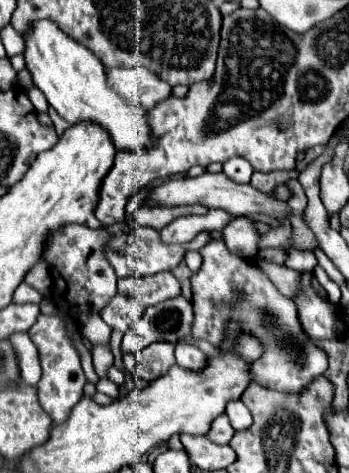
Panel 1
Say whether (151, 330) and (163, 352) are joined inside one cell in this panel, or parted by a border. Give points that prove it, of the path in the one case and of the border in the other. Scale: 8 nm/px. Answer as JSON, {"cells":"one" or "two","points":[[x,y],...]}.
{"cells":"two","points":[[137,357],[150,343],[156,341],[165,341],[175,344]]}

